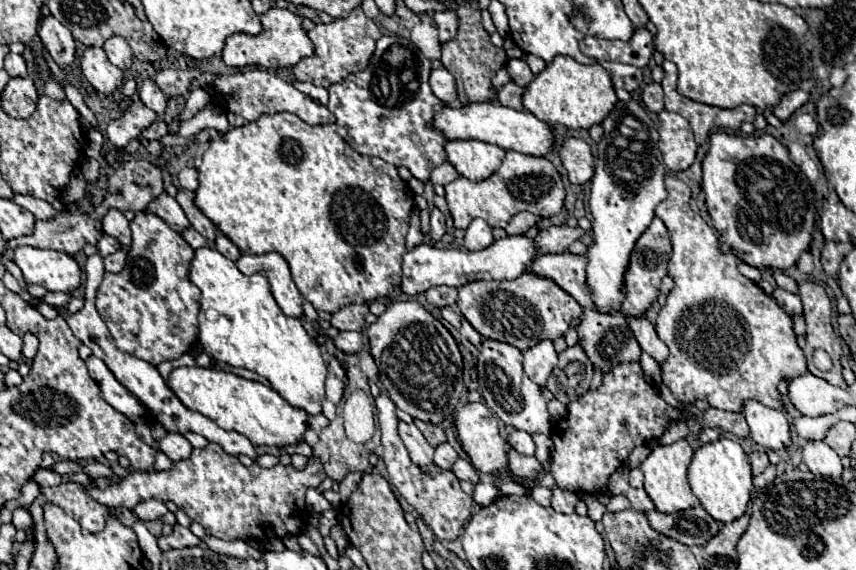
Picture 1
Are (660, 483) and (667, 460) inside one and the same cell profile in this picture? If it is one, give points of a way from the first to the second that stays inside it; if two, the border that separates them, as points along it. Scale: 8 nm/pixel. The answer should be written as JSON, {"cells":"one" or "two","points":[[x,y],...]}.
{"cells":"one","points":[[671,473]]}

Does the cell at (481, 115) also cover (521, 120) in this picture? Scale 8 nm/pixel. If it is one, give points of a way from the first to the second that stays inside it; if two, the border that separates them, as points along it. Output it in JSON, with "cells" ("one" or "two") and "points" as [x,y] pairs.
{"cells":"one","points":[[482,113]]}

